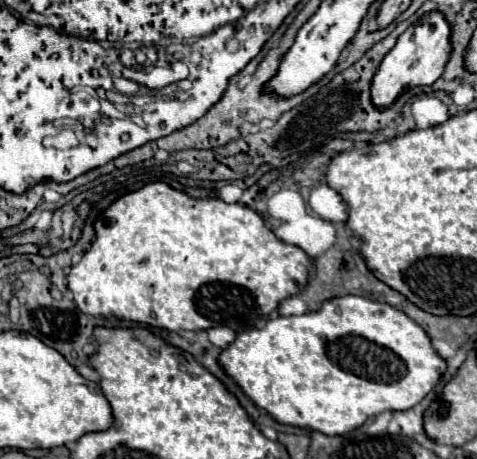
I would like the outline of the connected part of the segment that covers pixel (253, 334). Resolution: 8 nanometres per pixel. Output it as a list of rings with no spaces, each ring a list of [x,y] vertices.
[[[343,296],[343,298],[333,298],[323,302],[319,312],[309,312],[303,316],[275,316],[267,322],[265,328],[261,330],[249,330],[249,332],[241,332],[233,344],[229,344],[229,348],[225,348],[219,356],[221,366],[225,368],[225,372],[243,388],[243,392],[263,410],[267,410],[279,424],[289,424],[289,426],[299,426],[299,428],[309,428],[309,430],[317,430],[323,432],[327,436],[337,436],[337,434],[349,434],[353,430],[357,430],[367,418],[383,414],[383,412],[405,412],[411,410],[415,404],[419,404],[443,378],[443,372],[447,368],[445,360],[437,354],[437,350],[433,348],[433,342],[429,338],[429,334],[409,316],[405,316],[405,312],[383,304],[383,302],[375,302],[369,298],[361,298],[361,296]]]

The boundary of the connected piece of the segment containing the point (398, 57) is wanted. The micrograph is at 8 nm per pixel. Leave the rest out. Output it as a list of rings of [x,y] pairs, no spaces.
[[[439,12],[423,14],[413,26],[409,26],[399,38],[397,44],[387,52],[383,62],[371,80],[371,100],[375,108],[389,108],[403,92],[415,86],[431,86],[443,72],[451,52],[449,26]]]

